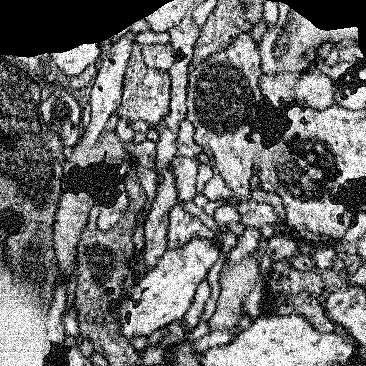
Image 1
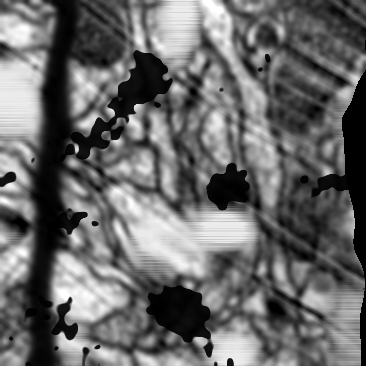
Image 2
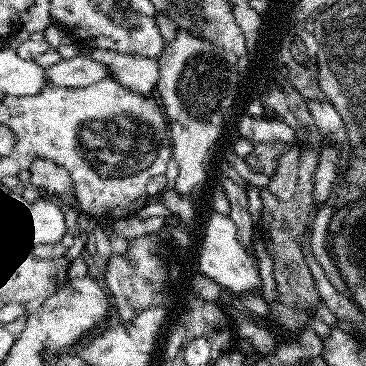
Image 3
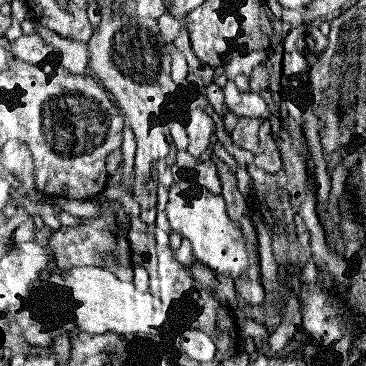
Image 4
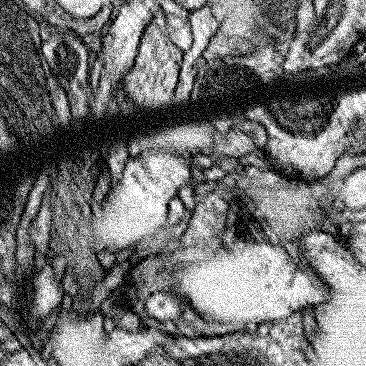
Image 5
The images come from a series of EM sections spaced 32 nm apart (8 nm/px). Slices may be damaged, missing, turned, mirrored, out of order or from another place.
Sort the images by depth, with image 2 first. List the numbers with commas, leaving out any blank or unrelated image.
2, 1, 5, 3, 4

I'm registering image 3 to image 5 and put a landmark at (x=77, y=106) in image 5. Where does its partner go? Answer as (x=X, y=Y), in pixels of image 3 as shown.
(x=312, y=90)

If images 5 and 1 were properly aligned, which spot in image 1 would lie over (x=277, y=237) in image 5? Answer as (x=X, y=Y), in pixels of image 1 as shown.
(x=302, y=304)

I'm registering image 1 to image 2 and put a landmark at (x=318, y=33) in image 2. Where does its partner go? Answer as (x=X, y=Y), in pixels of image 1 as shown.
(x=9, y=113)

